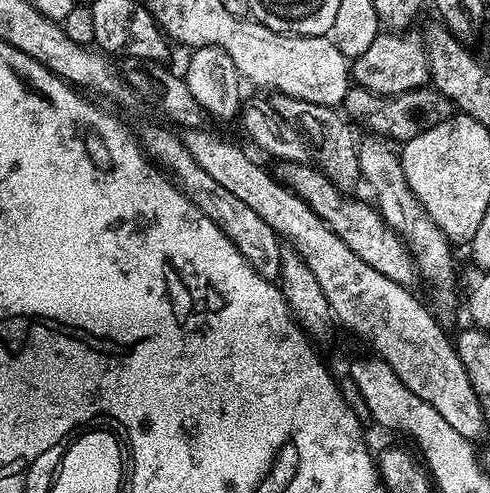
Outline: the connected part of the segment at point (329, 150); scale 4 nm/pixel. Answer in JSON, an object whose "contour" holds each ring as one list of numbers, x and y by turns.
{"contour":[[273,92,268,97,271,106,275,106,278,114,283,114,287,122,297,125,301,135,309,141,315,149,315,164,326,178,331,181,336,188,342,190,353,190,356,184,361,180,361,171,359,170,359,158,355,147,355,136,353,140,354,125,337,108,328,108,322,104,312,104,303,102,299,98,291,98,282,92]]}

